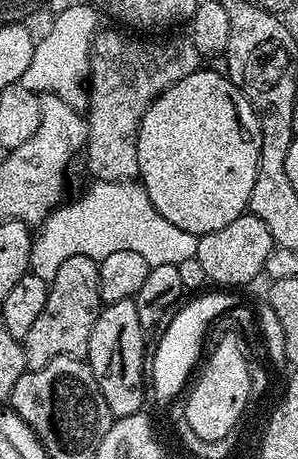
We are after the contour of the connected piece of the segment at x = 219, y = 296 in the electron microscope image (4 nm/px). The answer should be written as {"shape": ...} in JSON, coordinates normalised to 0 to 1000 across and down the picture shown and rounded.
{"shape":[[[715,632],[685,636],[631,662],[614,660],[554,704],[520,763],[503,780],[503,845],[517,850],[520,867],[537,876],[567,878],[597,867],[617,837],[634,834],[641,815],[674,767],[691,749],[695,725],[728,693],[748,688],[775,671],[802,664],[805,654],[785,636]]]}

